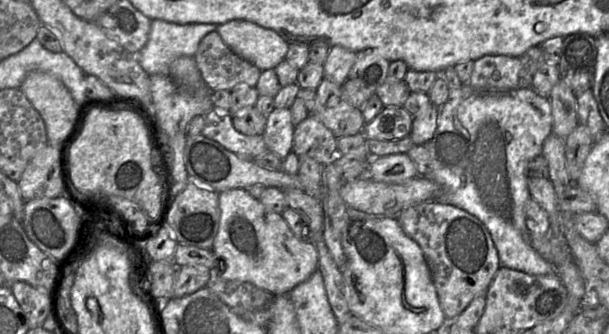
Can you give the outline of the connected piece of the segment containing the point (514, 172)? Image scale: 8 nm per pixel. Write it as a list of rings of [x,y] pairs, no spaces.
[[[463,85],[439,108],[437,129],[426,144],[430,152],[426,178],[440,187],[439,202],[461,208],[477,217],[488,229],[497,249],[501,266],[529,275],[555,274],[555,267],[543,259],[530,243],[525,222],[525,207],[531,198],[527,167],[530,160],[541,155],[545,139],[552,133],[551,104],[532,88],[491,91]]]

